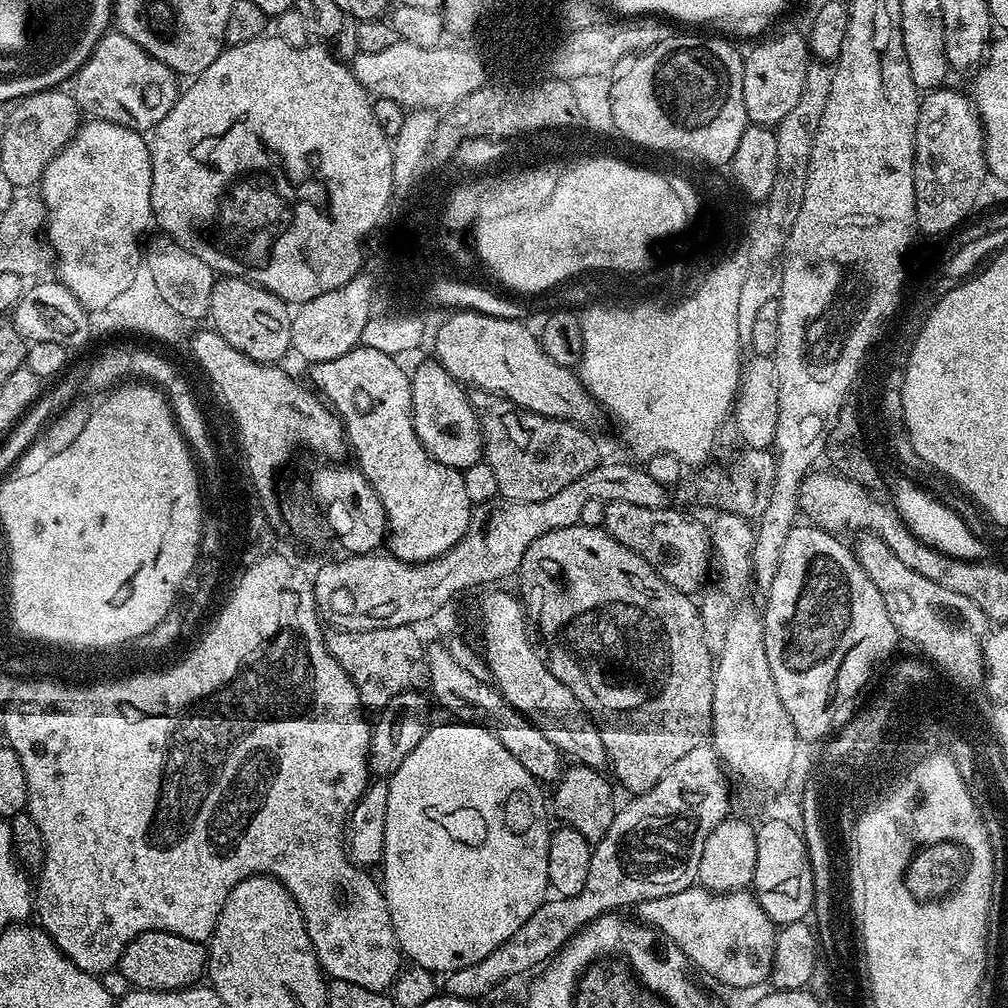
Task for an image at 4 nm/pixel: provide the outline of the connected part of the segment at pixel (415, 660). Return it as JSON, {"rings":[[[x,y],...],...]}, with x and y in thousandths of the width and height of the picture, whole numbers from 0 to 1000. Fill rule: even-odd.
{"rings":[[[387,621],[386,623],[372,623],[371,625],[363,625],[362,627],[342,627],[340,625],[329,625],[324,628],[323,634],[325,636],[325,644],[327,645],[327,649],[331,652],[333,656],[339,661],[341,665],[343,665],[343,669],[346,673],[351,677],[351,681],[355,685],[355,688],[357,689],[358,699],[362,703],[368,704],[378,704],[387,696],[389,692],[391,692],[395,688],[399,688],[401,686],[407,686],[409,684],[420,684],[422,682],[424,673],[425,673],[425,653],[423,650],[423,639],[422,636],[417,636],[417,631],[412,622],[409,621]]]}

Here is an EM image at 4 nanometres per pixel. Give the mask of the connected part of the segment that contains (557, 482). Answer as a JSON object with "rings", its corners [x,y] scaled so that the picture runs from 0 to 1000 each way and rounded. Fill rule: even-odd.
{"rings":[[[472,387],[466,396],[480,432],[479,455],[490,466],[494,489],[501,496],[538,498],[596,459],[595,444],[584,426],[564,417],[530,411],[490,389]]]}

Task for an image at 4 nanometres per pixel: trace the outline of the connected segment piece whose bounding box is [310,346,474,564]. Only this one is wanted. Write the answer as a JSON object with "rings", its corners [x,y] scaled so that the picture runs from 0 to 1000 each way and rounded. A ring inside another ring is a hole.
{"rings":[[[354,343],[338,354],[311,360],[308,381],[341,420],[348,451],[353,451],[357,459],[356,471],[365,475],[383,506],[384,547],[396,556],[416,560],[439,552],[456,537],[466,522],[470,501],[466,494],[462,494],[459,467],[435,458],[425,449],[423,442],[419,442],[409,418],[409,379],[403,365],[401,369],[396,360],[394,354],[385,353],[378,347]]]}

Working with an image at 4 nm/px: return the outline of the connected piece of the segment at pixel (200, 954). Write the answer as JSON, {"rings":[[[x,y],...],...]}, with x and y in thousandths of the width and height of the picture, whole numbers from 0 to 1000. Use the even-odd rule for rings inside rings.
{"rings":[[[142,925],[137,927],[137,931],[133,931],[127,936],[125,942],[119,947],[117,959],[121,966],[125,966],[132,981],[145,984],[175,984],[179,980],[189,980],[197,977],[203,971],[206,959],[206,942],[199,934],[181,931],[177,927]]]}

